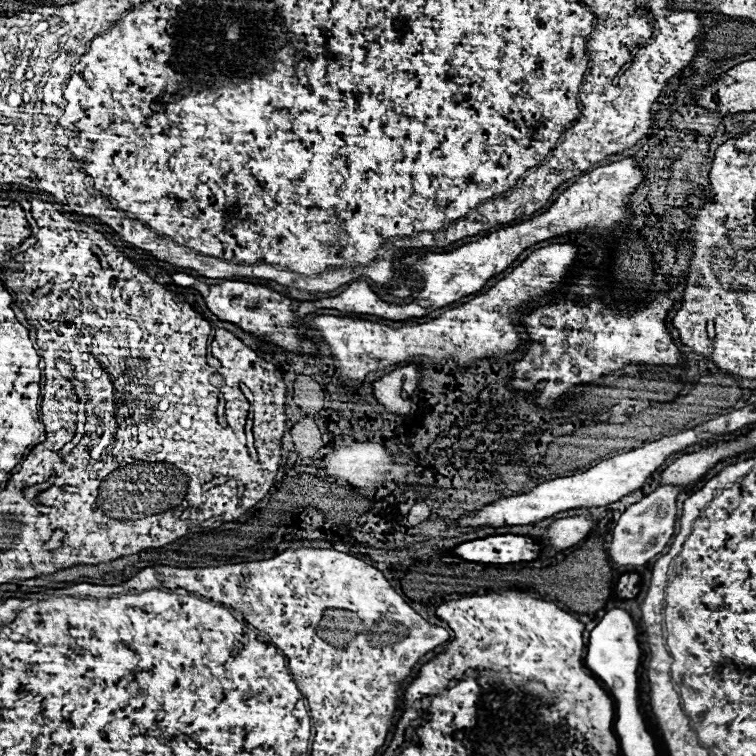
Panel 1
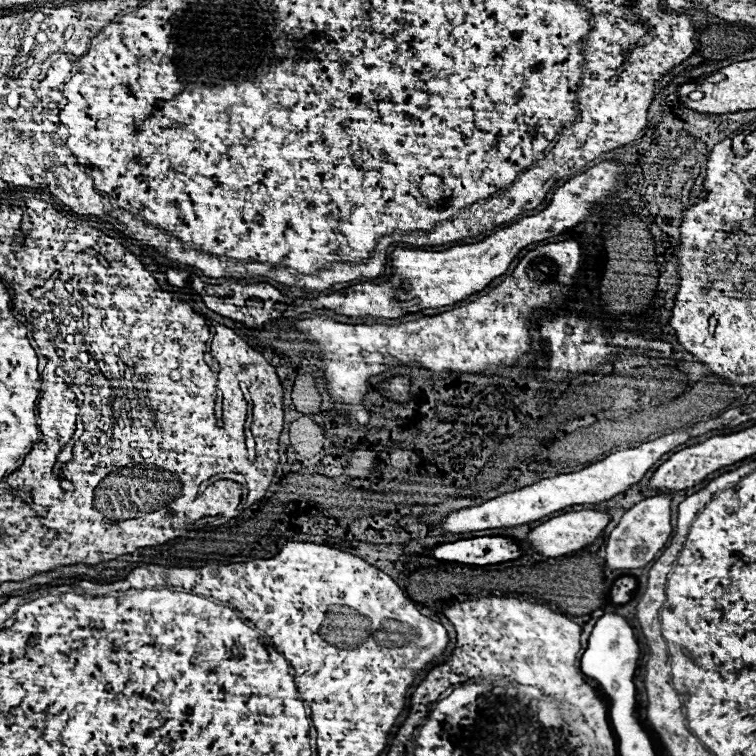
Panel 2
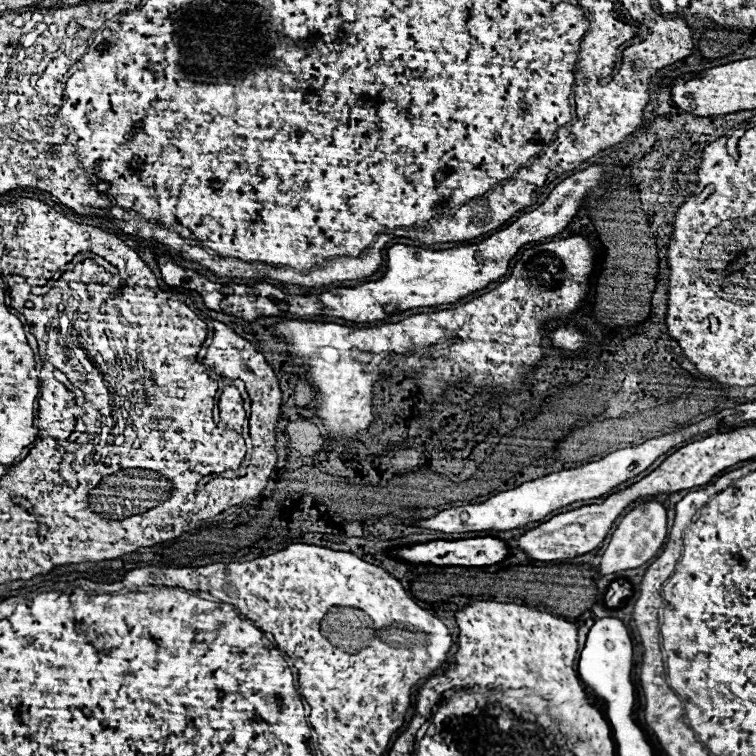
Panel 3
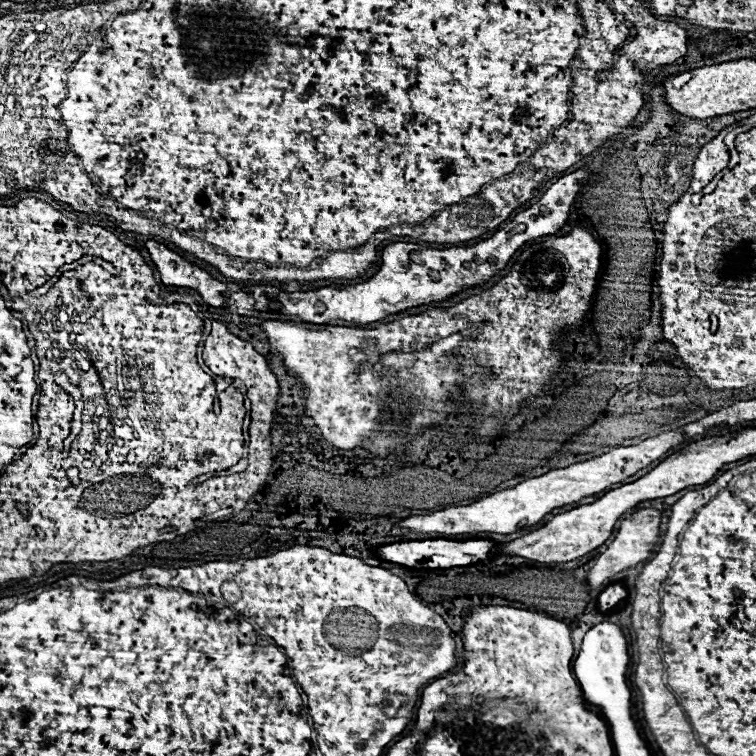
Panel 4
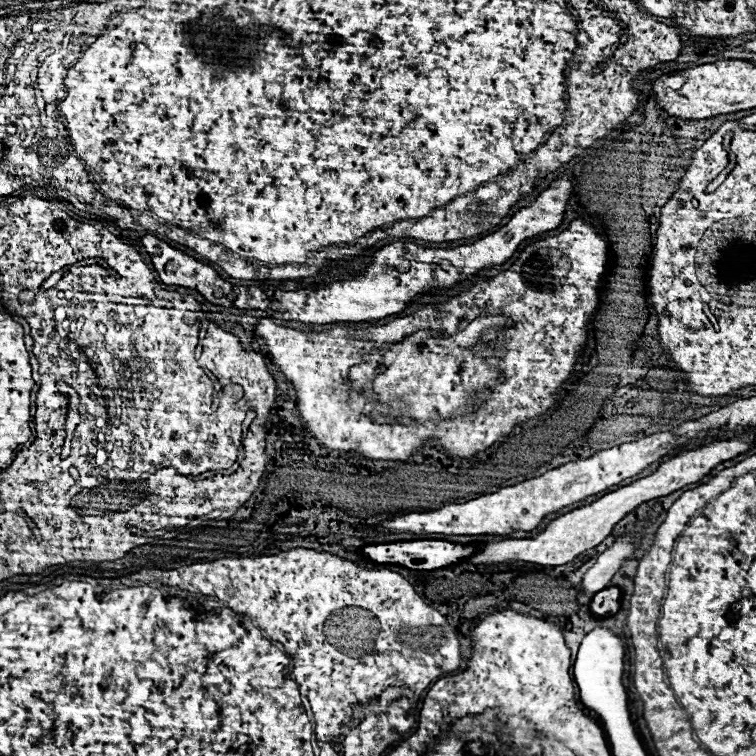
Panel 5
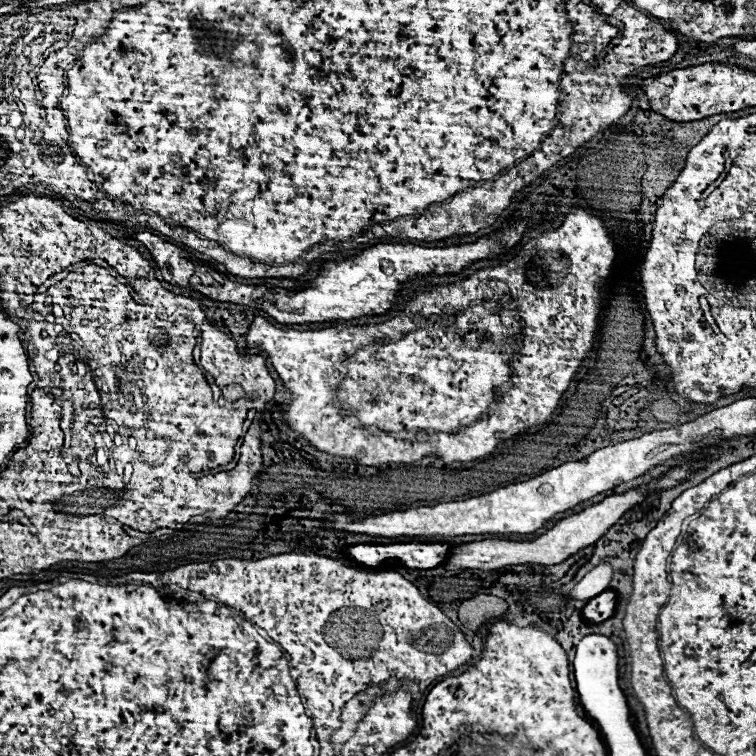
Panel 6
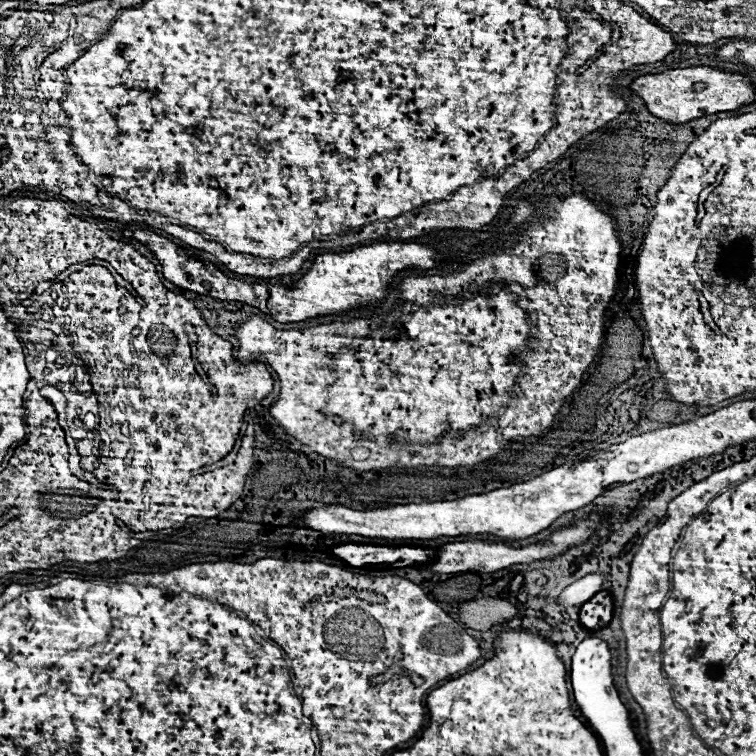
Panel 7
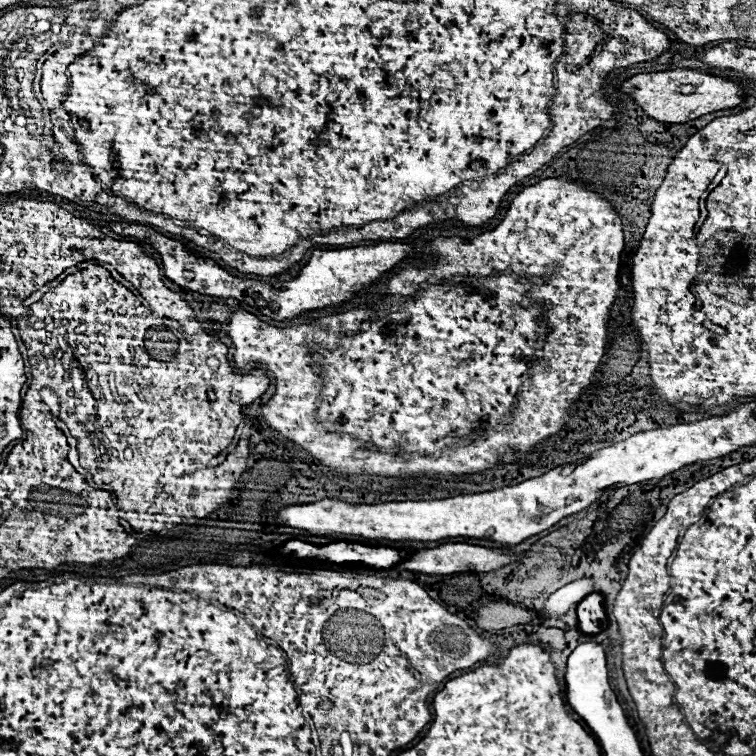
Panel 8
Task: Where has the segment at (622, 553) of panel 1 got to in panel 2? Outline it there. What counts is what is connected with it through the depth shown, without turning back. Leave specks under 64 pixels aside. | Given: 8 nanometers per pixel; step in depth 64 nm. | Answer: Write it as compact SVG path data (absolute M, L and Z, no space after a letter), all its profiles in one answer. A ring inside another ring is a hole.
M664 492L660 496L646 498L634 504L620 520L620 524L612 530L606 542L606 570L634 570L646 566L668 542L672 534L670 526L670 500L672 494Z

